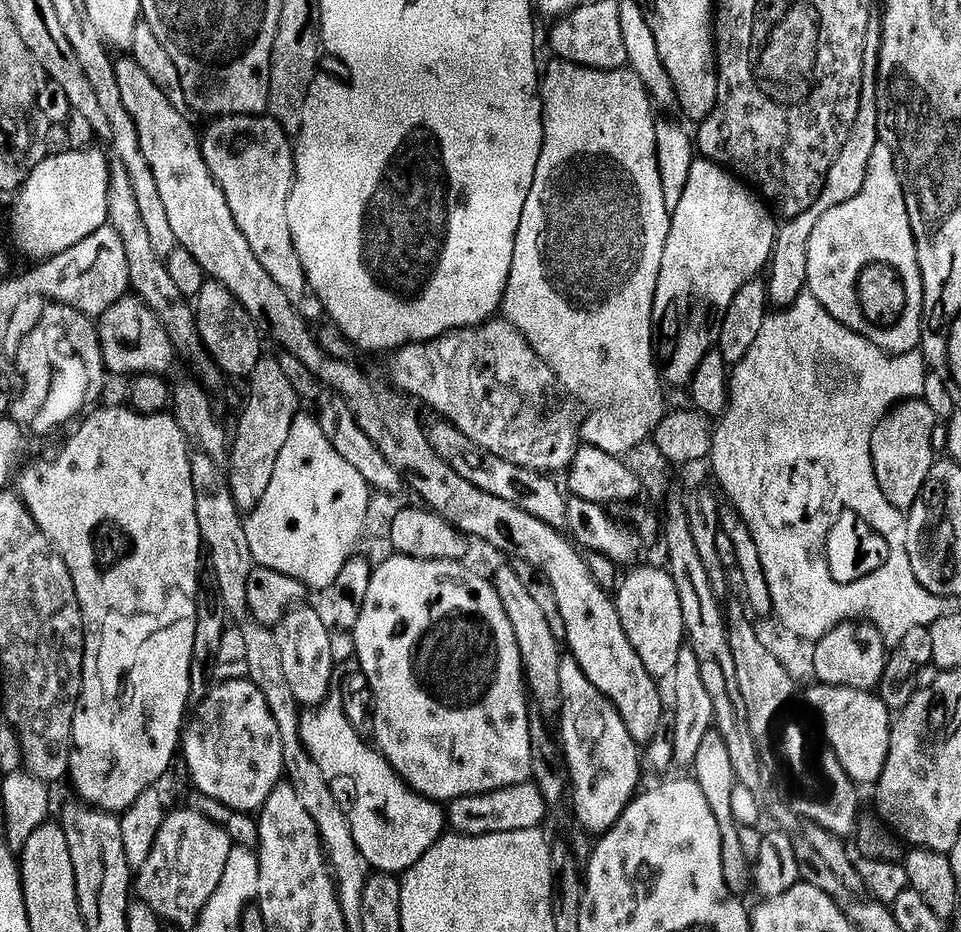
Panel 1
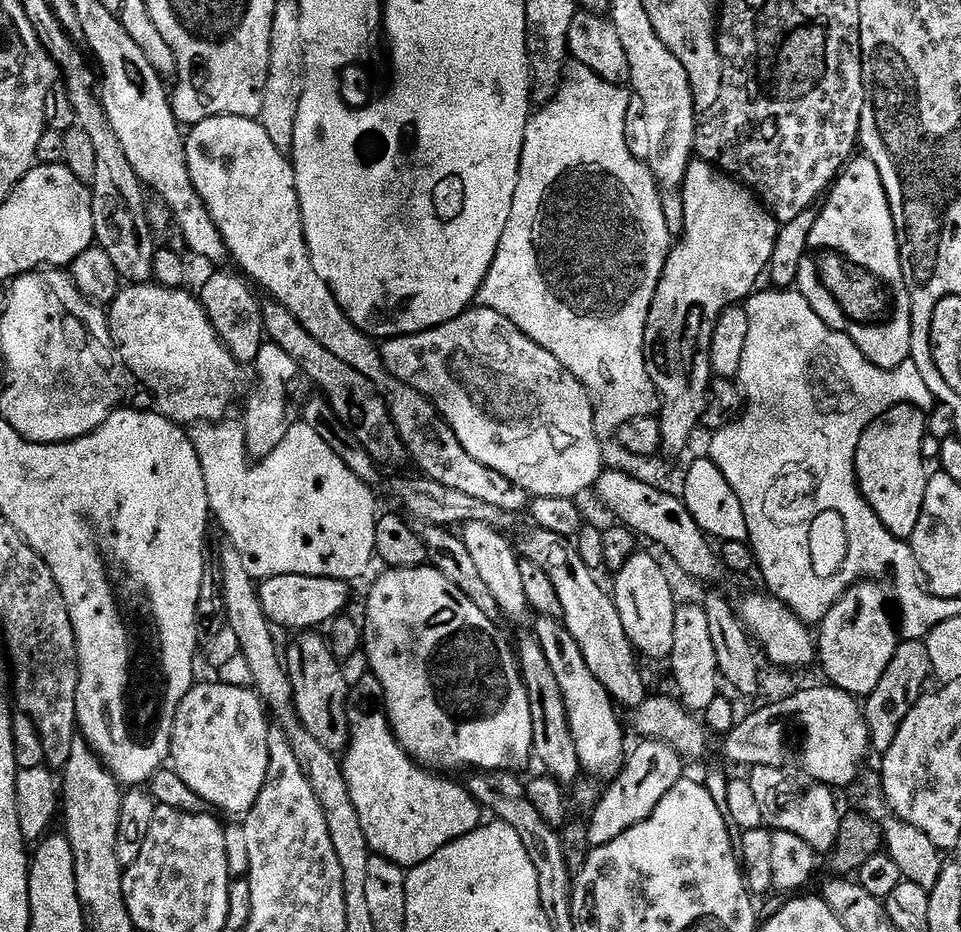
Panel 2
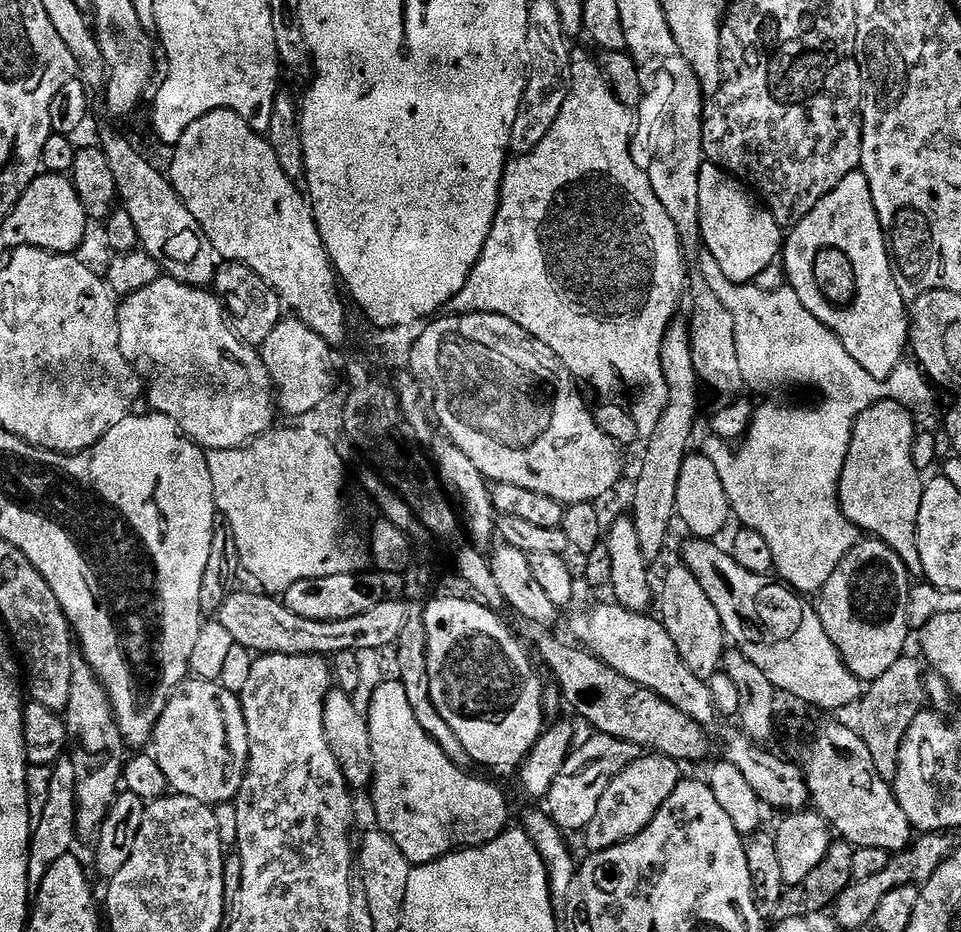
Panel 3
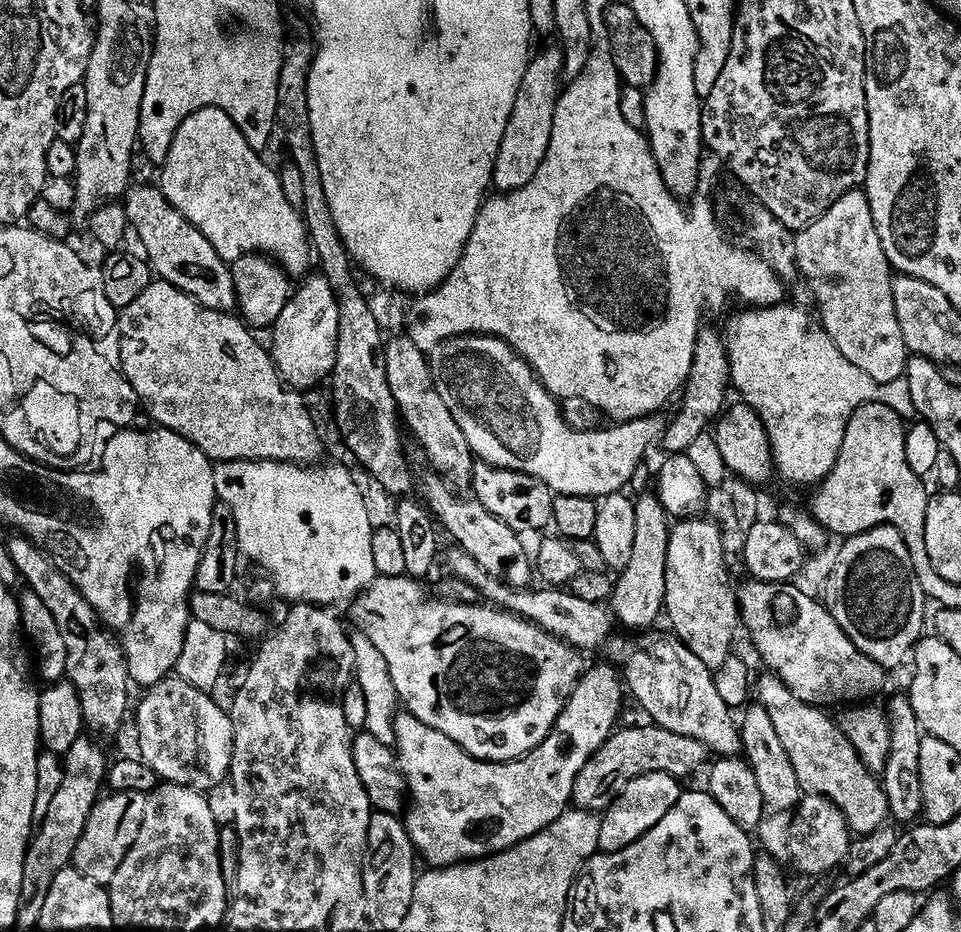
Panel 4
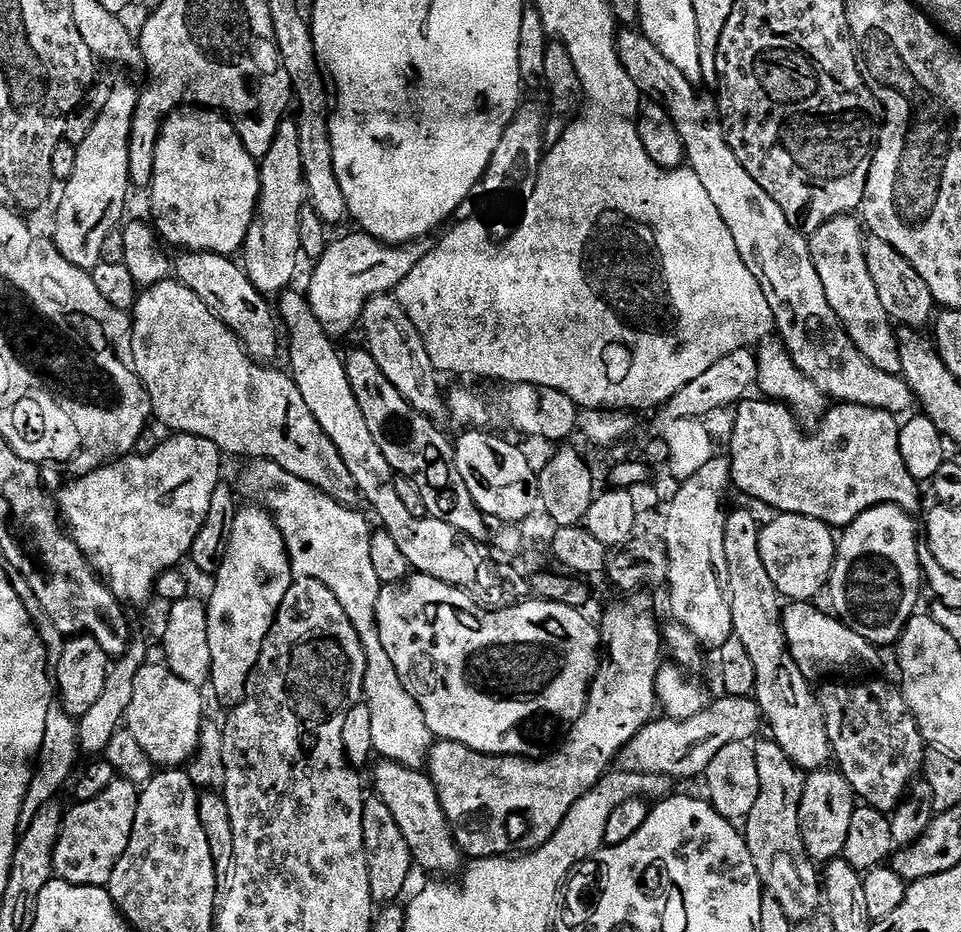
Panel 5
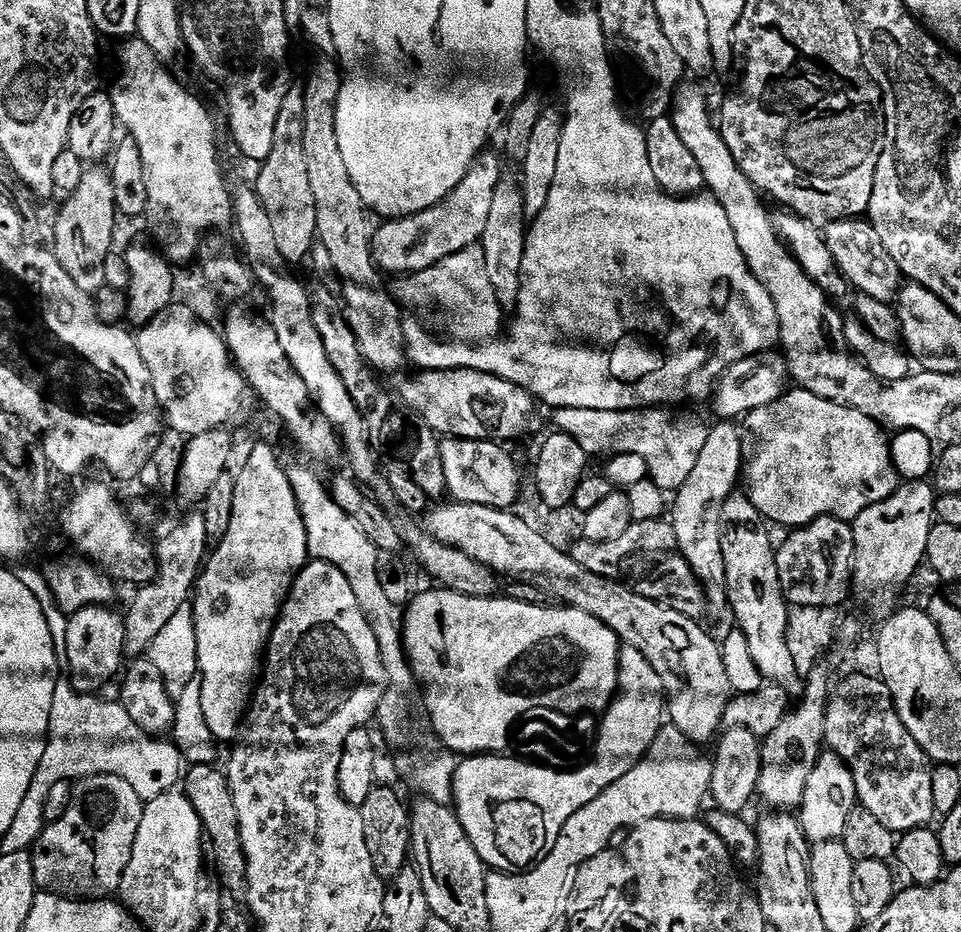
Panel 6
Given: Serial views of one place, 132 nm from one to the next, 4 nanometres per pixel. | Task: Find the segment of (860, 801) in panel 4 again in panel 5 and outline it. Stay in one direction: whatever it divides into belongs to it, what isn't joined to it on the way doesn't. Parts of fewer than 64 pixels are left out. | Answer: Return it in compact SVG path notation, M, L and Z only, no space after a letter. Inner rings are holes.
M744 508L728 513L726 562L730 566L730 594L734 614L732 631L735 640L746 646L750 662L754 662L754 699L767 731L768 728L772 731L771 739L785 751L797 769L811 774L829 767L833 759L832 747L824 725L820 697L802 670L798 670L798 662L794 662L788 649L782 623L782 597L776 591L774 582L770 582L770 574L766 574L762 550L758 548L761 527L761 521L756 521L755 514Z

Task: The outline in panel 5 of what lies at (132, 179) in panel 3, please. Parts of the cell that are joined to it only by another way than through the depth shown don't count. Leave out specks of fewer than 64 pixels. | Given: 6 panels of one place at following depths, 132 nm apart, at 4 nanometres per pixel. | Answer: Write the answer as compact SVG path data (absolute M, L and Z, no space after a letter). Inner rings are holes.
M189 252L177 255L174 260L174 276L186 285L211 310L248 349L249 356L257 362L272 362L282 344L276 341L278 316L269 301L249 282L243 267L235 259L220 256L216 252Z

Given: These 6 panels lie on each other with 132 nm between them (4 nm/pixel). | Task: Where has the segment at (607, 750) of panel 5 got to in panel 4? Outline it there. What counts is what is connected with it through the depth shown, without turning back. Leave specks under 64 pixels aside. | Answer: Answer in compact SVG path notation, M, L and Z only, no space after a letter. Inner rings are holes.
M655 494L639 497L636 500L636 517L634 518L634 554L630 554L630 562L619 573L619 578L615 581L611 599L610 611L617 621L620 620L628 628L640 628L636 630L648 630L653 627L656 619L661 619L665 611L664 599L666 598L666 554L670 546L670 517L662 506L660 497ZM608 664L588 669L591 675L583 688L575 691L576 697L564 716L559 715L559 729L555 735L525 763L508 760L504 764L494 764L491 760L479 760L462 750L458 742L446 738L446 734L426 726L426 722L412 716L411 712L404 710L397 715L394 751L400 760L406 796L410 801L406 808L406 827L417 853L423 859L425 856L432 868L450 868L454 864L483 860L486 856L505 852L507 848L538 835L563 812L569 811L574 782L582 766L586 766L592 755L617 731L624 696L626 700L626 684L617 669L615 672Z

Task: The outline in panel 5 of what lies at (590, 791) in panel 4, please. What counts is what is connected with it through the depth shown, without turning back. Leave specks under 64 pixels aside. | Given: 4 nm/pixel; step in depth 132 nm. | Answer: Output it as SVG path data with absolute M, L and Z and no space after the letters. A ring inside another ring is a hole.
M727 694L721 697L721 700L713 699L702 714L689 720L652 719L621 750L619 771L643 776L667 776L672 782L688 780L691 776L703 777L720 750L731 744L755 741L760 736L760 728L762 732L762 717L755 699Z

